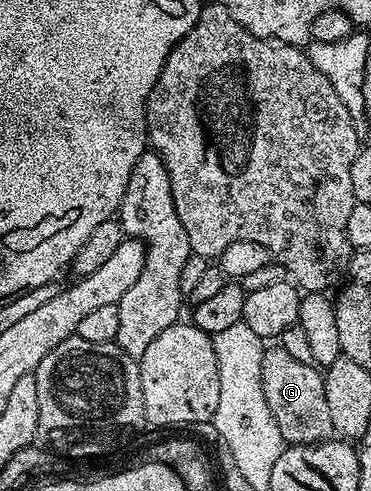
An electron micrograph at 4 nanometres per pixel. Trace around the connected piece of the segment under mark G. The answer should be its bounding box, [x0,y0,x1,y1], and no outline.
[260,345,334,444]

